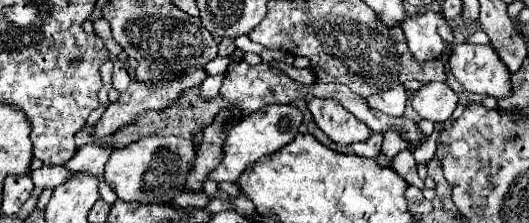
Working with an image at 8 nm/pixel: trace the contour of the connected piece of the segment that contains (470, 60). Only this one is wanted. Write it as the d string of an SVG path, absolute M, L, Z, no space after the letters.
M456 43L448 59L452 75L470 93L504 99L510 95L510 71L490 45Z

